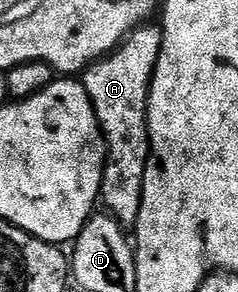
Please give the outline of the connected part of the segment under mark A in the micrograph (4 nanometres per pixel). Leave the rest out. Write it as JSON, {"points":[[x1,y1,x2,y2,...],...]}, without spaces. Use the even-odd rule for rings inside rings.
{"points":[[147,23,134,30,113,53,94,62,80,77,106,137,106,166,100,201,103,206,106,204,105,212,123,227,137,226,140,215,144,171,150,158,150,84,161,46,161,24]]}

